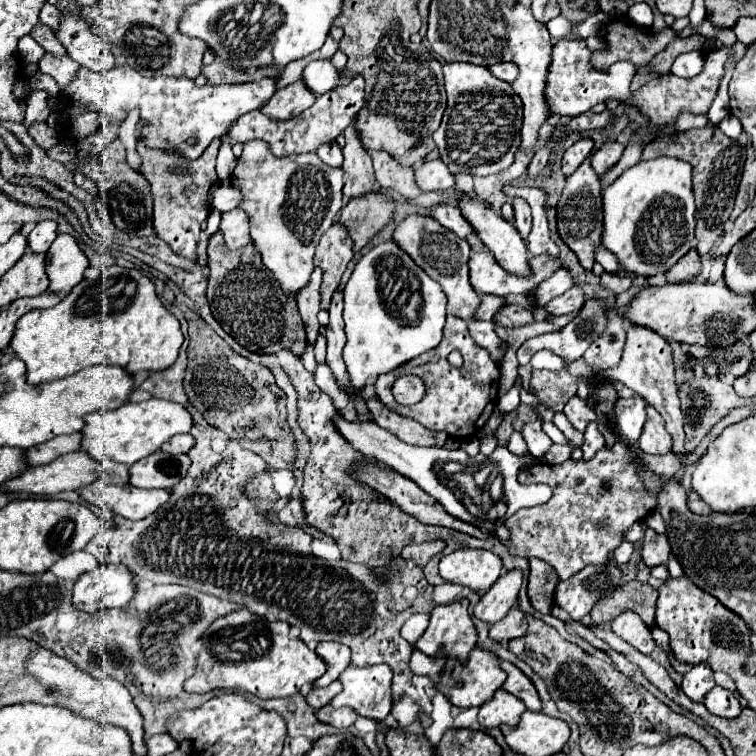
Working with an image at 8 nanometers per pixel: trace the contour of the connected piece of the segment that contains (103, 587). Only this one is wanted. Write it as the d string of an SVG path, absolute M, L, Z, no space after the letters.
M99 565L73 583L73 607L93 613L111 607L125 607L135 595L133 575L123 565Z

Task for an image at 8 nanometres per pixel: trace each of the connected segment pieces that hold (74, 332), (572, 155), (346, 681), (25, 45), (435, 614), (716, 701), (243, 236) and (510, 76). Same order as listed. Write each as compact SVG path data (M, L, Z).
M113 265L97 281L89 283L83 279L73 291L51 309L35 309L25 313L11 337L11 349L27 365L27 381L31 385L49 383L55 379L69 377L85 367L93 365L119 365L129 375L139 371L165 371L179 355L183 343L183 333L175 315L171 315L159 301L155 285L143 277L137 269L123 269Z
M581 139L577 141L573 147L569 147L563 155L561 161L561 171L565 177L573 175L577 171L577 167L587 159L587 155L593 151L593 141L591 139Z
M387 665L347 667L339 677L343 689L331 705L355 709L357 715L383 721L391 711L391 669Z
M26 35L18 41L17 51L22 59L35 63L45 54L44 49L30 35Z
M467 599L433 607L429 625L419 637L419 643L415 643L415 649L429 657L443 653L443 657L455 657L459 663L465 661L477 643L477 631L467 607Z
M715 687L713 691L709 691L703 703L709 709L709 713L725 717L725 719L739 717L739 713L741 713L739 701L733 697L733 693L725 691L723 687Z
M233 209L221 215L219 231L223 233L225 245L229 249L241 249L251 243L249 239L249 217L241 209Z
M495 63L495 65L489 65L489 71L493 77L507 83L513 83L517 77L517 67L513 63Z

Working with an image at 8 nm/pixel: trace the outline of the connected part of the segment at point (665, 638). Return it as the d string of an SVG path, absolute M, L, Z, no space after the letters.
M655 626L651 629L652 637L656 642L656 645L661 647L667 654L669 654L669 636L665 631L659 629L659 627Z

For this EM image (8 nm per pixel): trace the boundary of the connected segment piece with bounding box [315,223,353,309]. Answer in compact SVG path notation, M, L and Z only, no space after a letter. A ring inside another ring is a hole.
M335 223L331 229L321 235L317 253L315 253L315 265L323 271L321 281L321 309L327 309L331 303L333 291L339 287L339 281L347 269L347 263L353 257L351 251L351 239L347 235L347 229L343 225Z

